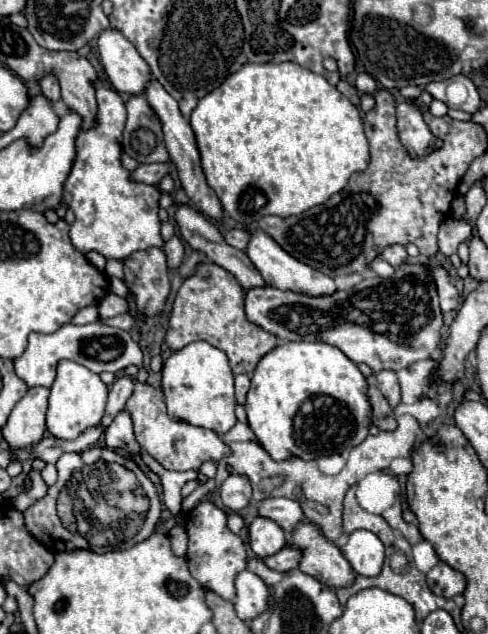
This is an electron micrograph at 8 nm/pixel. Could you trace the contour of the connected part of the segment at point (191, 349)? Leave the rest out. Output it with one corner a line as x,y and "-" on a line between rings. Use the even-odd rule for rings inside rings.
204,340
192,342
166,358
162,366
162,390
168,416
174,420
214,430
218,436
224,436
236,424
234,374
230,372
228,356

